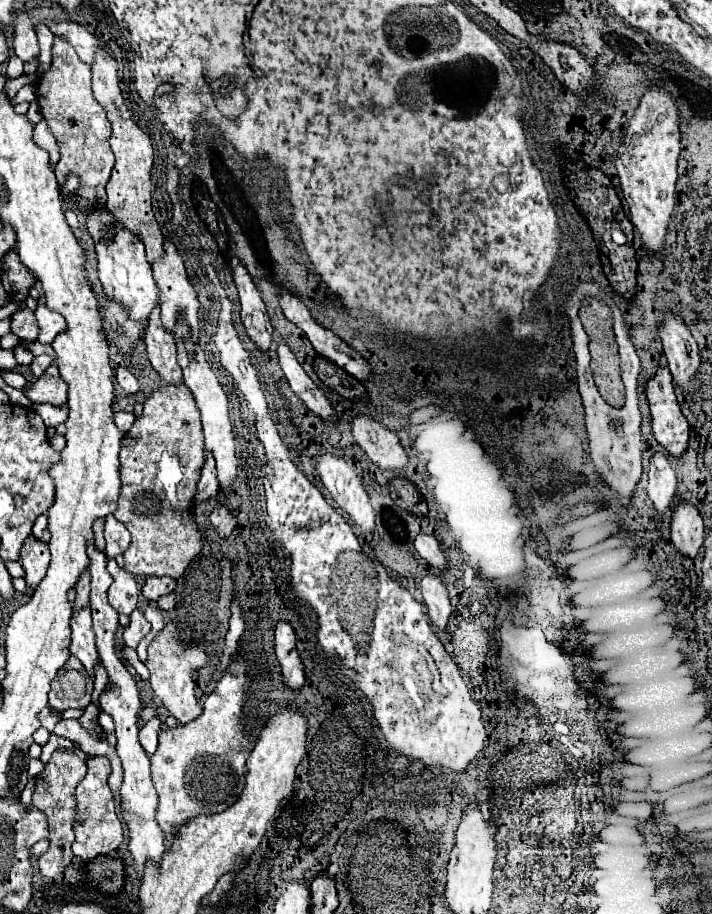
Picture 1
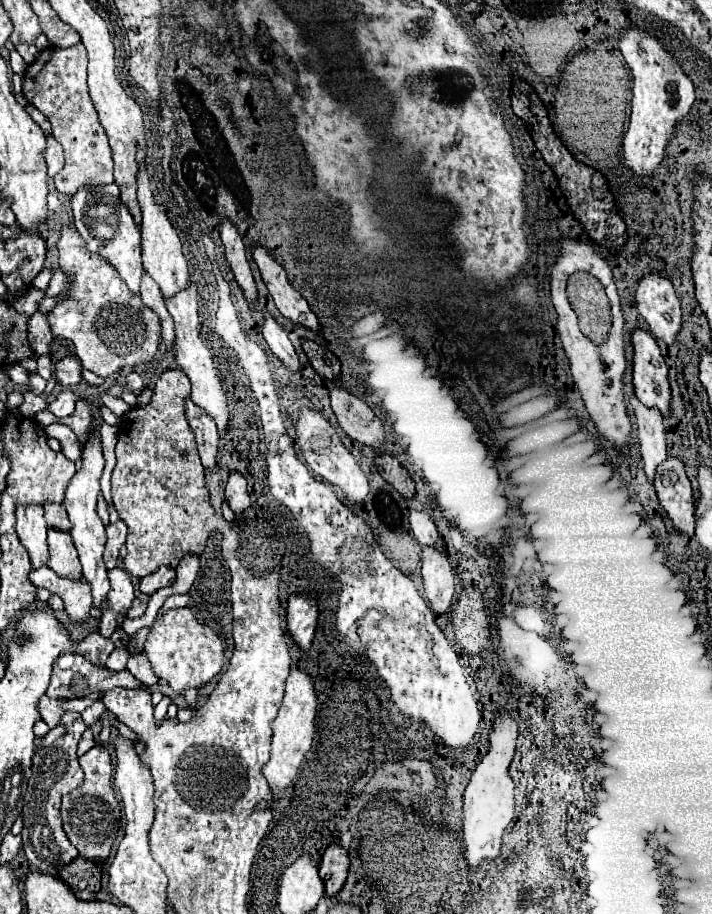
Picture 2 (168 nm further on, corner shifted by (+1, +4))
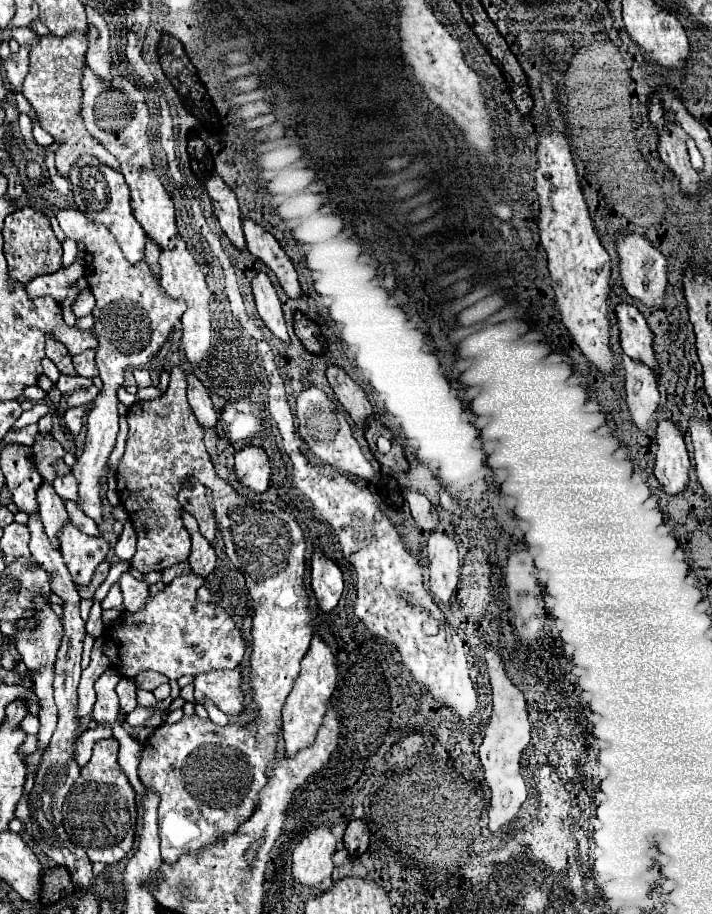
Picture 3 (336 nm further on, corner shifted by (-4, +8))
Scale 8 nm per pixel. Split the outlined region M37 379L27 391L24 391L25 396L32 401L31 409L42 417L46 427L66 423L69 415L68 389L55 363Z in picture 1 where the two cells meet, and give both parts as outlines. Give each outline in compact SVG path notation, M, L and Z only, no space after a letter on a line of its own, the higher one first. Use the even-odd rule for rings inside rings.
M52 363L44 371L44 375L37 379L27 391L24 391L25 396L32 403L48 403L52 406L67 404L68 389L66 381L63 381L55 363Z
M32 403L31 409L42 417L46 427L55 427L56 425L66 423L69 415L67 404L64 404L64 406L52 406L48 403Z

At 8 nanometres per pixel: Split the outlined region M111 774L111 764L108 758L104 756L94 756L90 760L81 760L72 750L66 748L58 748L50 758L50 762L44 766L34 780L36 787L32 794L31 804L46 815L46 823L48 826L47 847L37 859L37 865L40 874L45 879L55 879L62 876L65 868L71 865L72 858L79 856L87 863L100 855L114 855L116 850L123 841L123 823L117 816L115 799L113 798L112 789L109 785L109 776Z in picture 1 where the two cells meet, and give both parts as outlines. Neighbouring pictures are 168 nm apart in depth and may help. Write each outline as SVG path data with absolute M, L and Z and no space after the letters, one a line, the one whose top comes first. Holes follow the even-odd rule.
M58 748L50 758L50 762L44 766L34 780L36 787L32 794L31 804L46 815L46 823L48 826L47 847L37 859L37 865L40 874L45 879L55 879L62 876L65 868L71 865L74 854L71 846L75 840L73 829L73 820L76 813L75 791L78 784L83 780L87 773L86 761L81 760L72 750L66 748Z
M94 756L86 761L86 776L76 787L76 813L73 820L75 834L74 843L71 846L75 856L79 856L87 863L100 855L114 855L123 841L123 823L117 816L115 799L109 785L111 764L104 756Z

